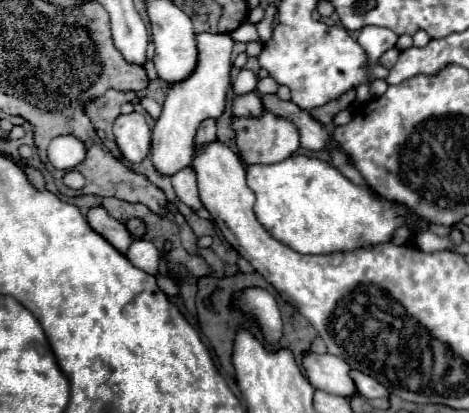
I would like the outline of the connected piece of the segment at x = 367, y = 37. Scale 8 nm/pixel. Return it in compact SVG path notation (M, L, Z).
M366 26L358 37L358 43L366 51L370 63L378 63L380 55L384 51L392 49L396 45L396 41L398 41L398 35L394 31L390 31L388 27Z

